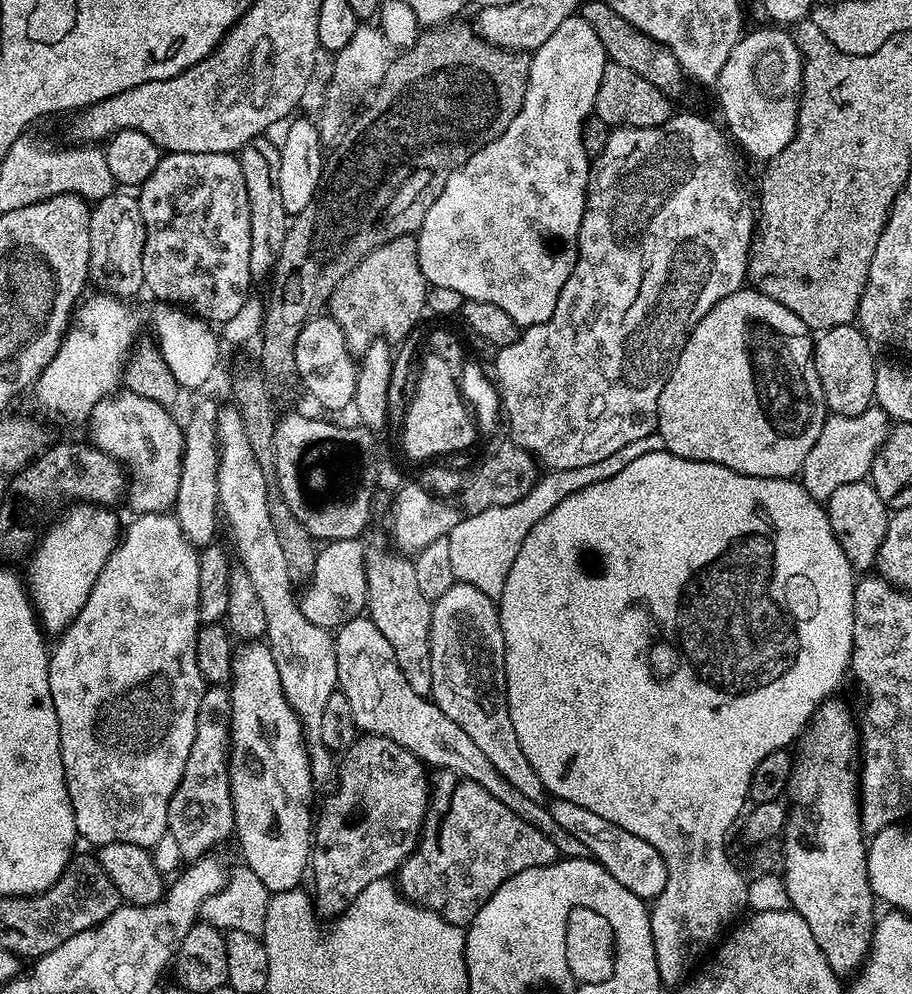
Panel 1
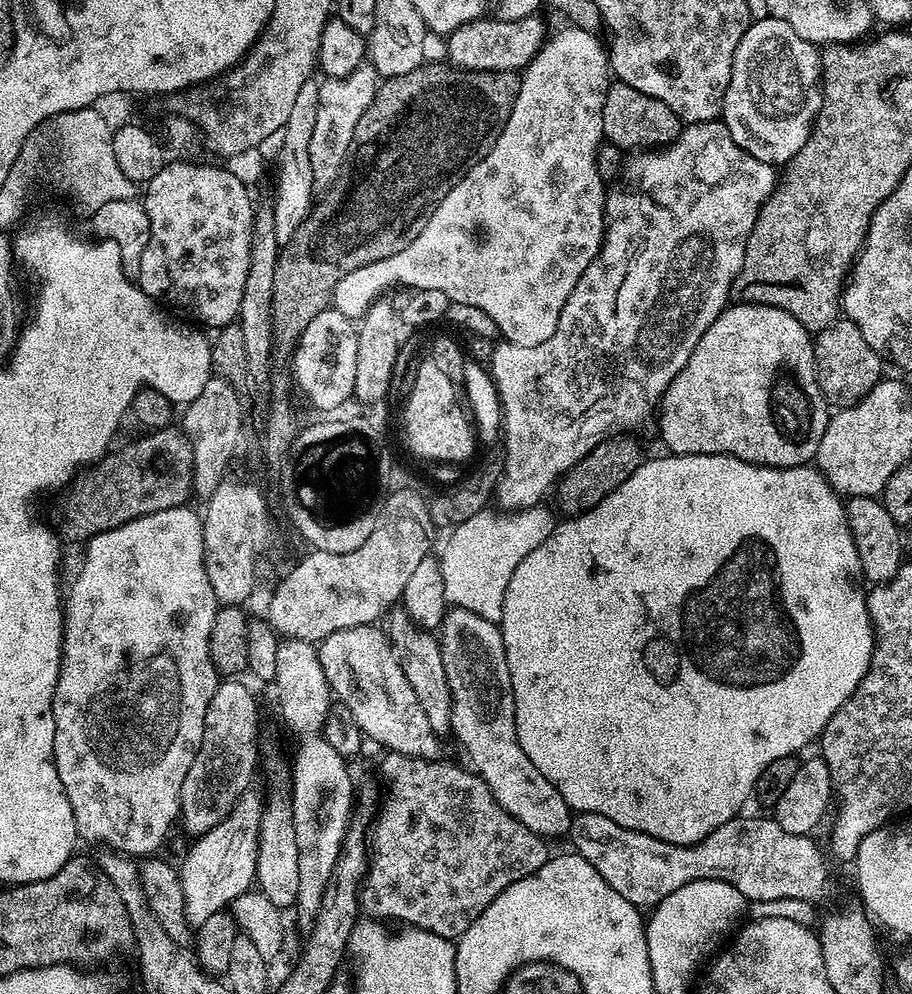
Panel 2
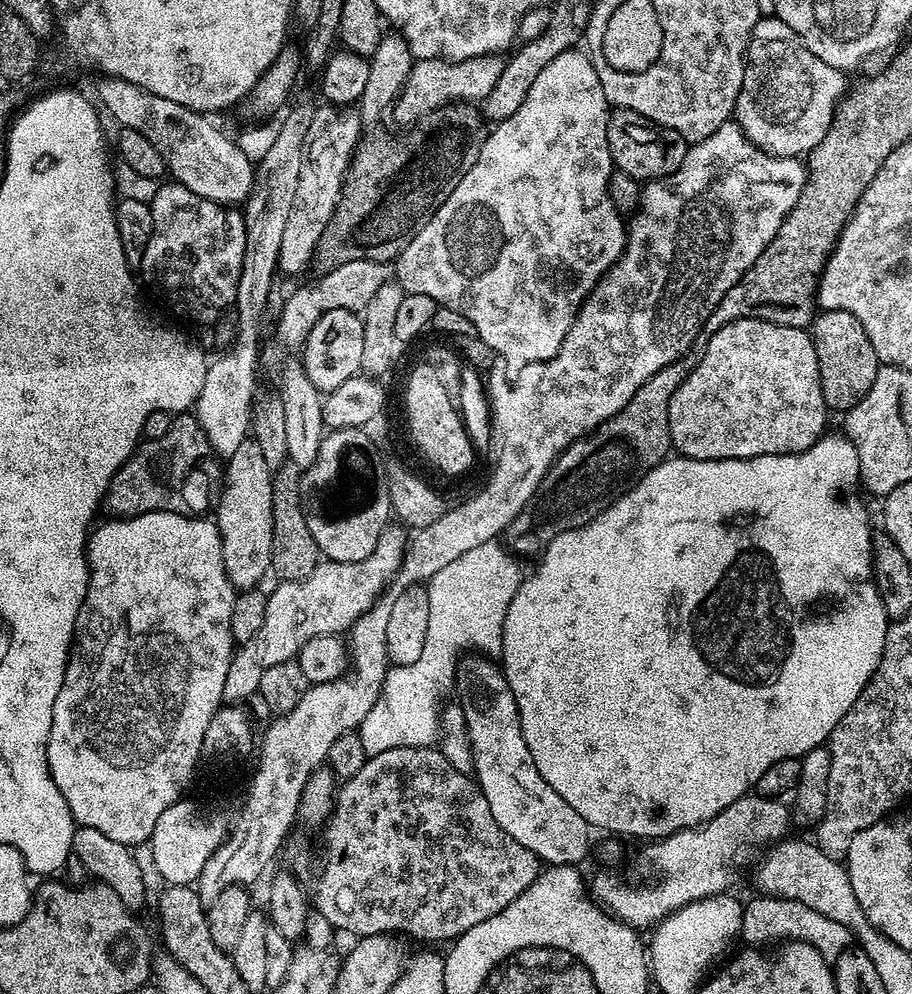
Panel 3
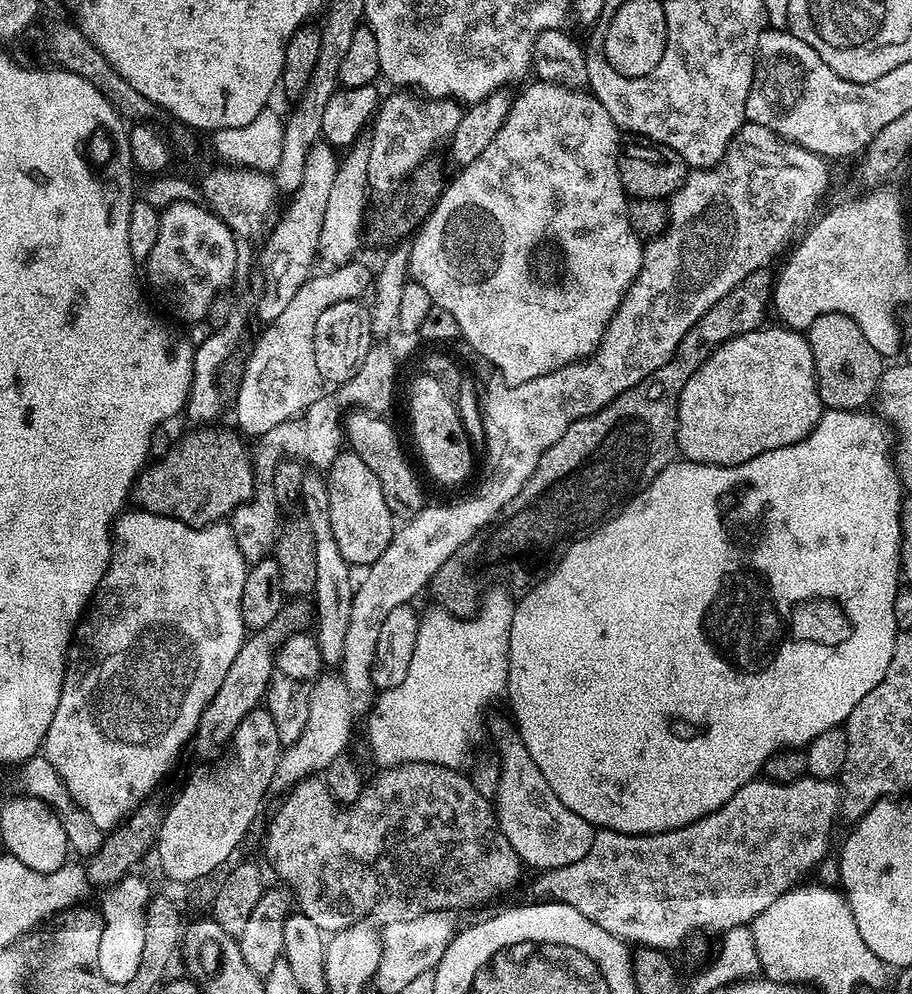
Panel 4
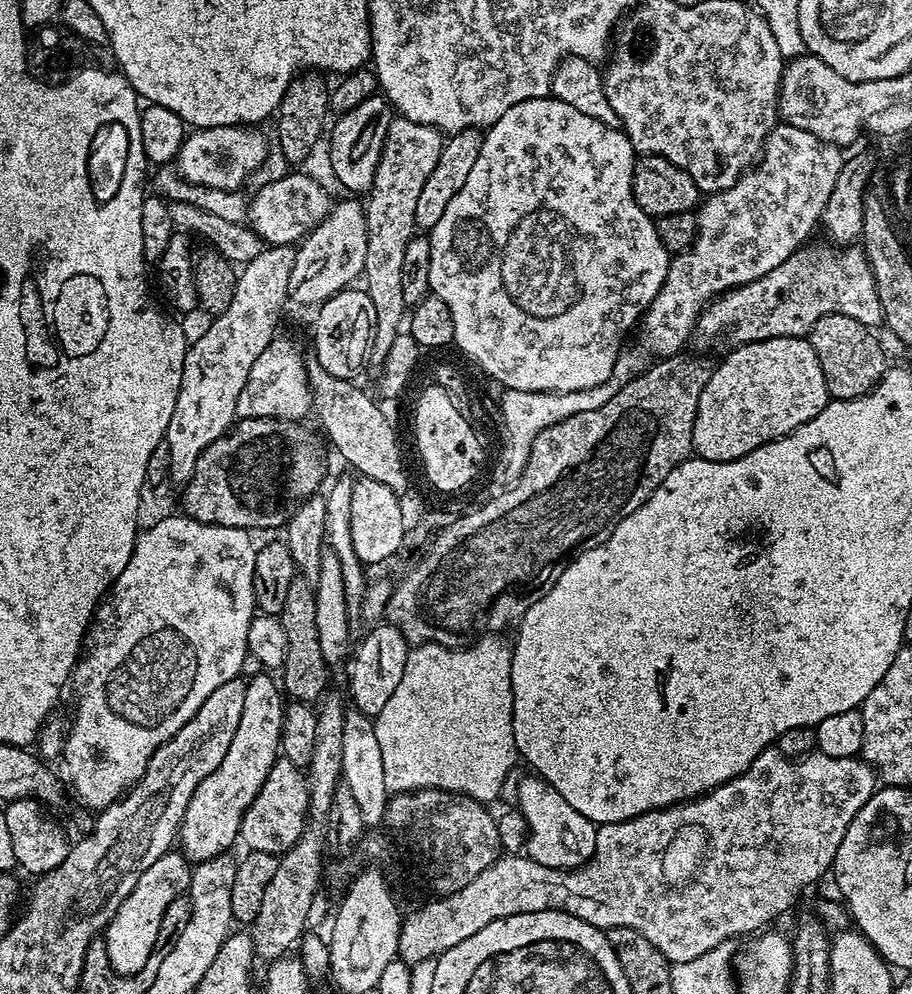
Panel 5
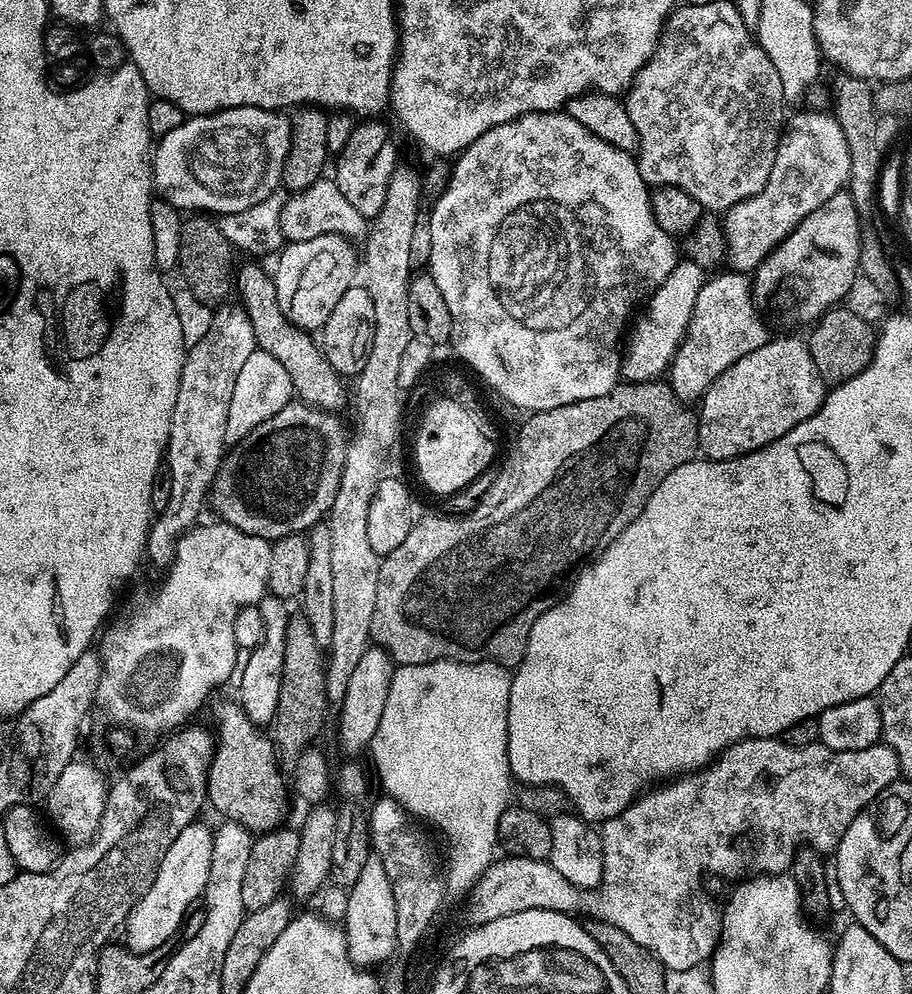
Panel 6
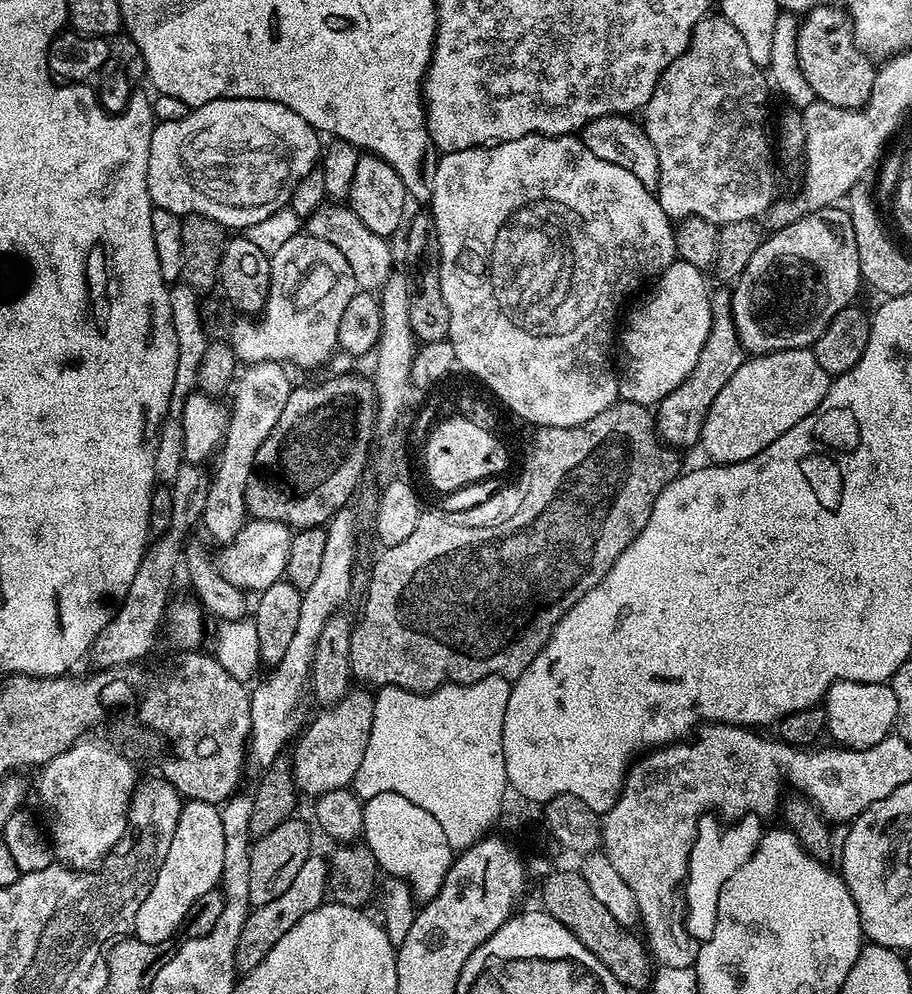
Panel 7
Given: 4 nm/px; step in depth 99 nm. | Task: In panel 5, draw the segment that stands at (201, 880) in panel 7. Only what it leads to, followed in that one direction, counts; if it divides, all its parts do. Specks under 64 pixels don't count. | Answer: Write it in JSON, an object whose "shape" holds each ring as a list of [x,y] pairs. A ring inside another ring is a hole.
{"shape":[[[169,852],[146,870],[126,896],[126,901],[115,918],[108,923],[103,941],[107,947],[107,960],[120,976],[133,976],[142,970],[156,948],[166,908],[176,897],[185,895],[191,880],[191,865],[180,852]]]}

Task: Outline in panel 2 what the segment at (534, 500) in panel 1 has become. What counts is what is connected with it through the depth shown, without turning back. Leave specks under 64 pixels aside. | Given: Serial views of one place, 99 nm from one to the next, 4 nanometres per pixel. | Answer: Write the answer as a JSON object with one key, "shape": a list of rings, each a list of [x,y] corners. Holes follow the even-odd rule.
{"shape":[[[533,506],[500,514],[504,516],[491,516],[491,511],[485,510],[451,529],[452,537],[438,559],[442,586],[446,586],[444,598],[452,608],[465,608],[482,618],[499,622],[510,574],[518,570],[518,562],[522,562],[530,550],[542,546],[558,523],[557,517],[552,517],[553,509],[544,507]]]}

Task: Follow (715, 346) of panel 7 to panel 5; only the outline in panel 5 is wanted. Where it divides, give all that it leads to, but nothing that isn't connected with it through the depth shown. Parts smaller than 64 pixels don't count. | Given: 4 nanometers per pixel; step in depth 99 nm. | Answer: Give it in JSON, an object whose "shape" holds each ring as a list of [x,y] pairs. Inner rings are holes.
{"shape":[[[809,243],[799,248],[793,256],[786,258],[782,266],[774,266],[770,274],[758,278],[754,282],[744,284],[741,288],[732,288],[723,292],[700,311],[694,329],[694,344],[700,348],[712,348],[715,344],[749,344],[762,342],[766,338],[807,337],[812,331],[814,322],[826,314],[846,314],[846,318],[854,318],[854,322],[862,322],[867,328],[875,329],[884,323],[882,302],[878,302],[878,290],[874,286],[874,274],[870,270],[870,262],[866,258],[863,247],[833,246],[831,243]]]}

